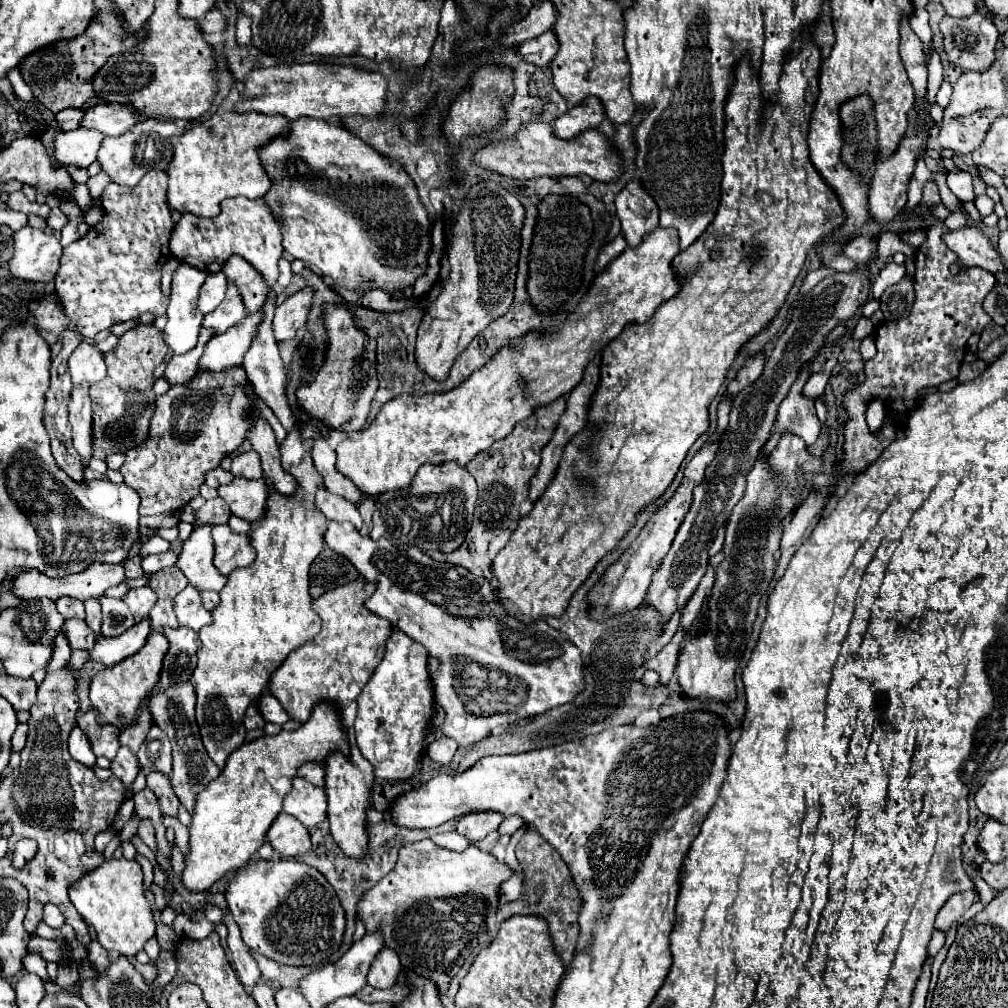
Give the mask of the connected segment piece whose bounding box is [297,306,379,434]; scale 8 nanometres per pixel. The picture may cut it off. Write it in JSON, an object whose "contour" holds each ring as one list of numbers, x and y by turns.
{"contour":[[331,306,331,310,327,310,327,320,325,322,327,322,327,330,331,334,325,366,319,370,317,378,311,384,299,386,297,400,299,400,299,406,301,406,303,414,323,422,325,426,329,426,333,430,341,430,345,434,353,434,353,432,359,432,363,428,363,424,367,422,371,400,373,400,373,396,377,392,377,386,379,386,377,364,375,364,375,340,365,336,365,334,361,334,359,330,355,330,353,316,351,316,351,312,347,312,347,308]]}

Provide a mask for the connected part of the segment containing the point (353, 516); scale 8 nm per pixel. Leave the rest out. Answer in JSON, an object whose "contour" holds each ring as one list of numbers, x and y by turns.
{"contour":[[325,486,317,490,317,508,335,522,351,522,357,530,361,528,363,520,359,516,359,510,353,502,347,502,347,498,337,498,337,494,329,494]]}

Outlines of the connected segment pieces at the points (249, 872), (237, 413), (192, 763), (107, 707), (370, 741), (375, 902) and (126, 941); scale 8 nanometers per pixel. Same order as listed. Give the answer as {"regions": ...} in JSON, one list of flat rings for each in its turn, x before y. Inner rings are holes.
{"regions":[[[253,860,225,888,243,942,279,964,317,966,335,954,345,934,345,910,325,876,297,860]],[[239,364,231,366,231,370,221,372,199,370,195,378,191,378,191,382,183,386,171,386,165,394,157,396,157,408,151,418,149,438,143,446,129,450,125,454,125,464,119,468,119,472,125,478,125,484,131,486,141,498,141,516,181,510,181,506,189,504,189,500,199,494,199,486,205,482,205,474,213,468,219,468,221,460,241,446,241,442,247,436,247,418,243,418,243,414,247,414,247,410,251,410,251,414,257,412,257,408,245,392,247,384,249,380,245,368]],[[181,682,171,686,167,692,157,690,149,700,149,712,153,716,153,724,157,724,173,744,173,772,169,776,171,786,179,798,179,802,191,812,195,806,195,794,199,794,211,780,221,772,215,762,207,756,199,728,195,722,195,690,191,682]],[[151,632,147,638,147,644,133,656,107,666,105,670,101,670,93,680,91,680,91,690,89,690,89,698,93,702,93,708,97,710,97,718,101,724,115,724,119,726,119,722,123,726,131,726,135,724,135,720,139,718,139,708,143,702,149,700,151,690,155,688,155,684,159,682,159,674,163,668,163,658,169,650,169,642,161,632]],[[393,630,385,656,365,684,355,720,355,738,361,754,373,764,375,776,389,782,409,780,419,772,425,732,431,726,435,698,427,672,427,650,401,630]],[[419,840,405,844,399,850,399,860,391,874,383,878,375,888,371,888,363,900,359,902,359,918,365,922,367,932,381,930,385,936,385,944,393,948,401,964,437,984,437,990,441,996,447,994,451,978,459,972,463,962,471,956,473,948,479,944,479,934,487,930,489,914,495,912,499,904,499,888,501,884,515,874,513,868,509,868,505,862,499,862,493,854,481,852,475,846,469,846,463,852,451,852,445,848,439,848,431,840]],[[111,858,97,870,81,876,71,888,69,898,85,922,97,930,97,940,105,950,115,950,121,956,133,958,143,950,145,942,155,936,151,904,143,890,143,870,137,860]]]}

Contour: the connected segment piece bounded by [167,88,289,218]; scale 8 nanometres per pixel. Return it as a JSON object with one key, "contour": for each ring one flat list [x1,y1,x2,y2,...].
{"contour":[[237,88,219,104,219,110,205,122,195,122,185,134,173,138,175,156,169,164,169,188,167,200,181,214,191,212,195,216,215,218,219,214,219,204,225,198,245,196,259,198,271,186,271,178,263,170,259,160,259,148,271,138,281,138,289,134,289,120,281,114,265,116,259,112,235,112,239,100]]}

